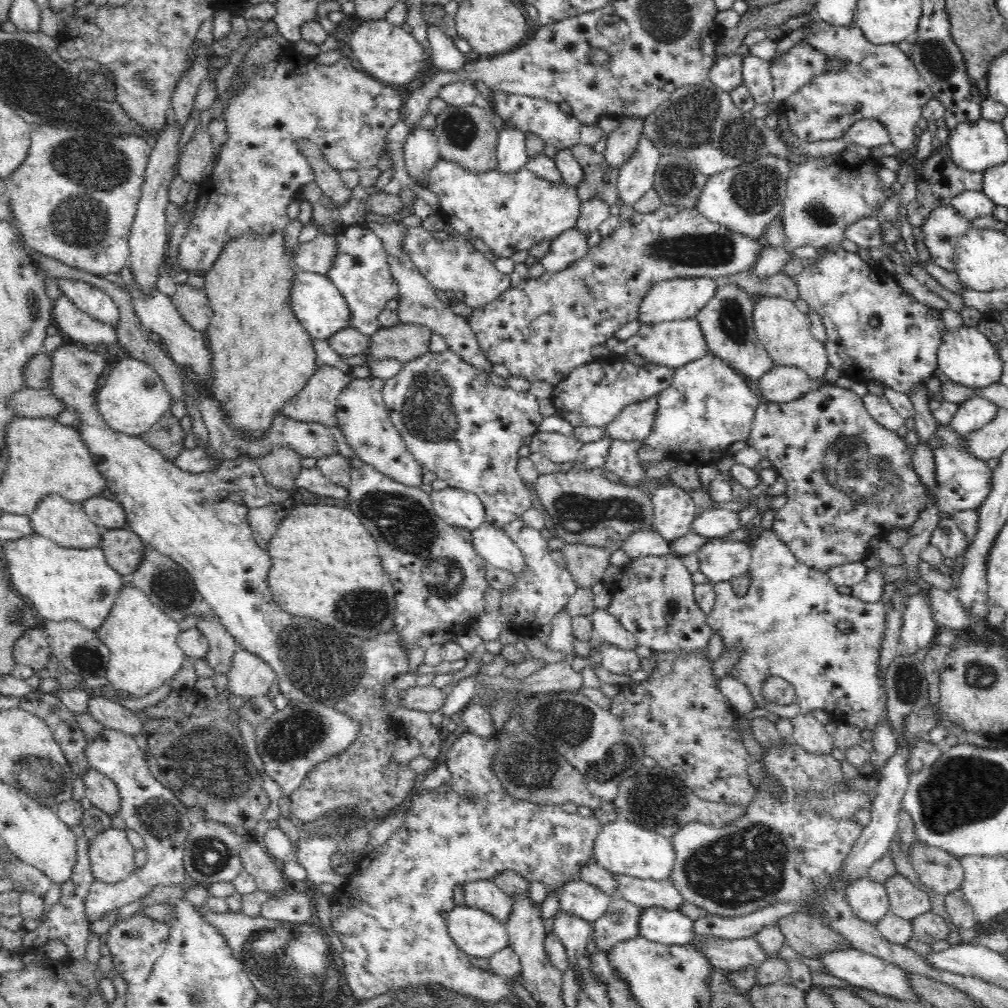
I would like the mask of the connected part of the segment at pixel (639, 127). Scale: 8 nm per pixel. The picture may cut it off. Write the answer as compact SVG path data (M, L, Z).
M624 118L620 120L620 126L608 136L606 146L606 162L610 166L622 168L636 152L640 138L644 136L644 118Z

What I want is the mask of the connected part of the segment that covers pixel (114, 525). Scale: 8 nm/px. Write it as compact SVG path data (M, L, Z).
M94 496L86 502L80 502L88 516L92 518L92 524L100 530L126 530L126 510L120 502Z

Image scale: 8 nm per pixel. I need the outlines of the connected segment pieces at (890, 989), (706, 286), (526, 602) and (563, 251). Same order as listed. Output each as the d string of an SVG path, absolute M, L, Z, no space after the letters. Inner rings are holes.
M840 948L840 950L832 950L832 952L824 952L820 956L816 956L816 960L820 960L822 968L826 974L836 976L840 980L850 982L850 986L858 986L858 988L866 988L872 990L876 994L884 994L884 996L892 996L898 1000L910 1000L910 1002L922 1002L908 986L908 974L906 970L902 970L896 964L890 964L882 958L876 958L872 954L864 954L858 952L854 948Z
M702 276L702 278L674 278L674 280L666 280L656 284L644 298L642 306L640 306L640 320L642 324L656 324L656 322L678 322L678 320L692 320L698 318L698 314L710 304L710 300L714 298L714 294L718 292L720 286L720 278L710 278L710 276Z
M522 518L506 524L504 532L514 542L514 546L520 548L520 552L524 556L524 566L526 568L522 572L516 572L514 574L516 576L514 586L506 586L506 590L502 592L498 612L506 616L508 630L518 634L520 638L522 636L534 636L544 624L550 624L552 618L564 606L568 606L570 598L578 590L578 584L572 580L572 574L564 572L560 568L560 564L554 560L552 550L548 548L548 540L542 538L538 530L526 526L522 522Z
M570 228L552 242L548 254L540 262L548 272L562 272L570 268L576 260L584 258L588 250L588 236L578 228Z

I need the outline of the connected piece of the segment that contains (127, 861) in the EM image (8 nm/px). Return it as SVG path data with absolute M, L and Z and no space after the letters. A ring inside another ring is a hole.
M108 828L100 832L90 844L90 872L94 882L116 886L130 878L136 870L134 848L130 846L126 832Z

